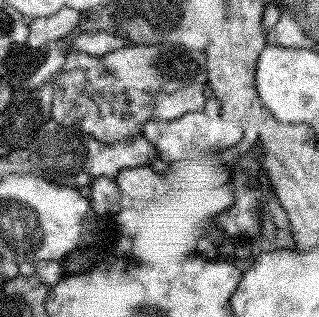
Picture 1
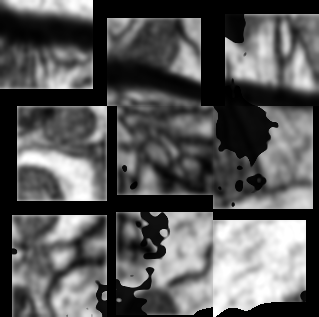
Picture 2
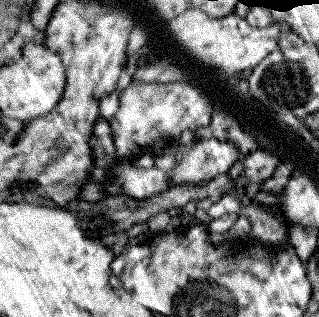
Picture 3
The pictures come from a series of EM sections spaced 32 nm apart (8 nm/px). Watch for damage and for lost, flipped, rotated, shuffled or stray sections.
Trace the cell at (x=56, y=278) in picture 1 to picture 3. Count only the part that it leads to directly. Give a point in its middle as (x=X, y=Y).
(x=304, y=244)

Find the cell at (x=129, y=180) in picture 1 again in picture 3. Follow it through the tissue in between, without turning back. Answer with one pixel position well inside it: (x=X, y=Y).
(x=204, y=162)

